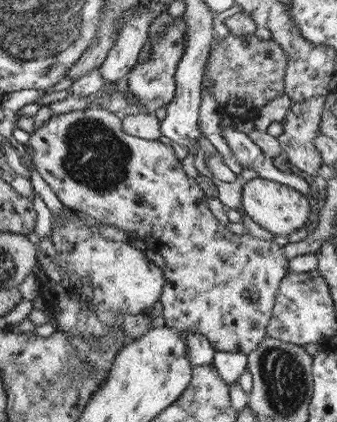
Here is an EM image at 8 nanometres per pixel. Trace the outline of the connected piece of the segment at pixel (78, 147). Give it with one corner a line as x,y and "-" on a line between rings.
96,107
73,110
61,114
51,114
47,118
47,122
43,122
41,126
35,127
32,134
29,134
27,143
30,145
34,170
39,173
41,180
51,189
51,192
59,199
62,206
68,210
75,210
75,212
83,214
96,224
105,225
109,228
122,229
125,234
131,232
131,234
138,236
139,240
142,240
146,247
151,242
155,242
155,238
157,238
157,252
169,263
163,271
165,283
163,284
159,298
159,304
161,304
160,311
162,312
166,327
177,331
177,333
197,332
197,334
201,334
201,336
207,338
216,351
247,354
255,349
259,342
265,338
265,325
267,325
271,314
271,307
273,307
278,283
285,274
288,274
287,261
289,260
283,258
281,246
278,246
273,241
260,240
259,238
250,236
248,233
237,236
219,224
206,207
205,194
203,194
201,188
199,188
193,178
189,178
189,176
184,174
180,167
180,162
177,162
175,159
175,154
169,145
165,146
165,144
158,140
143,140
142,138
125,134
123,129
121,129
121,120
115,114

